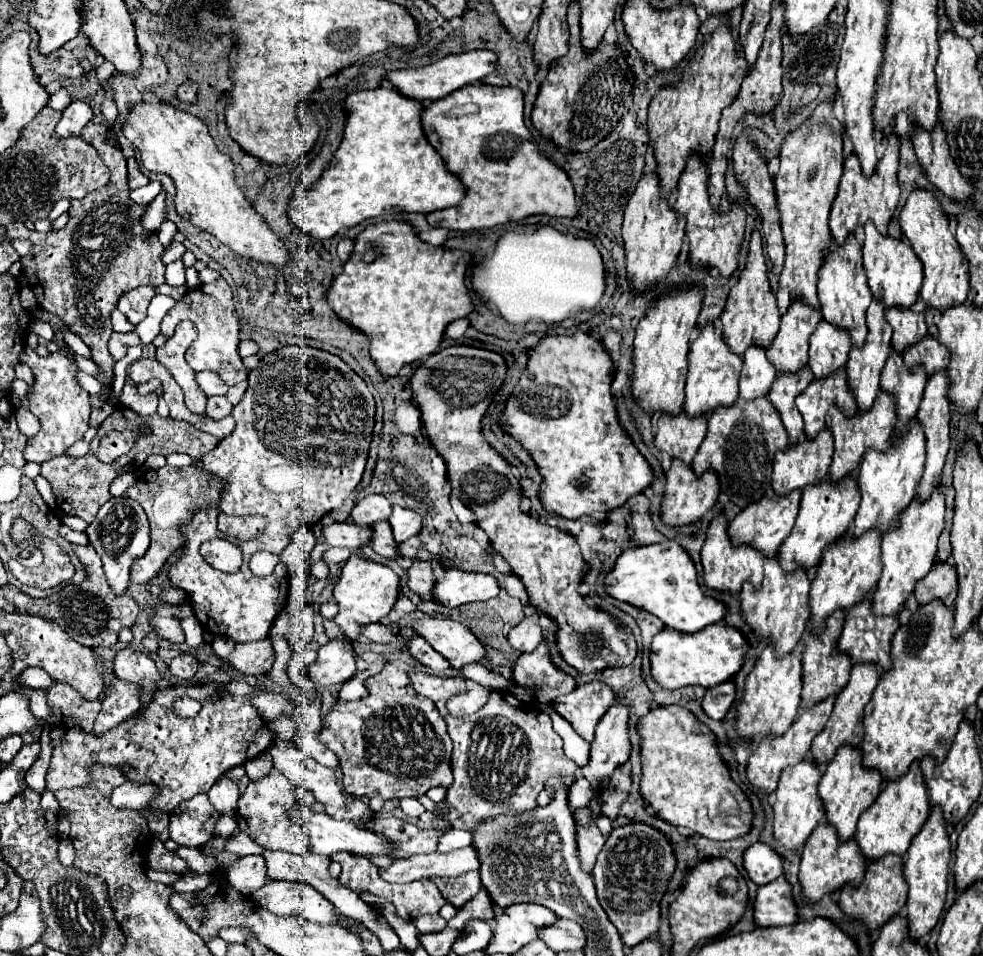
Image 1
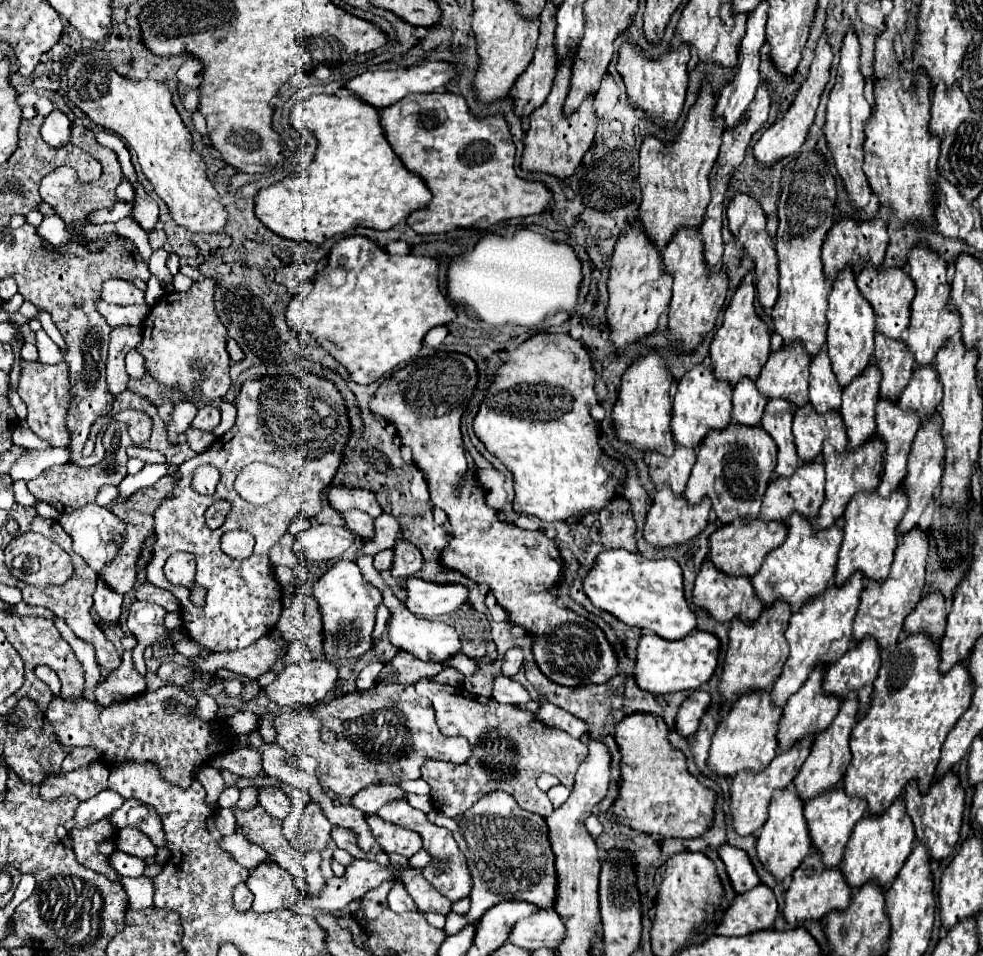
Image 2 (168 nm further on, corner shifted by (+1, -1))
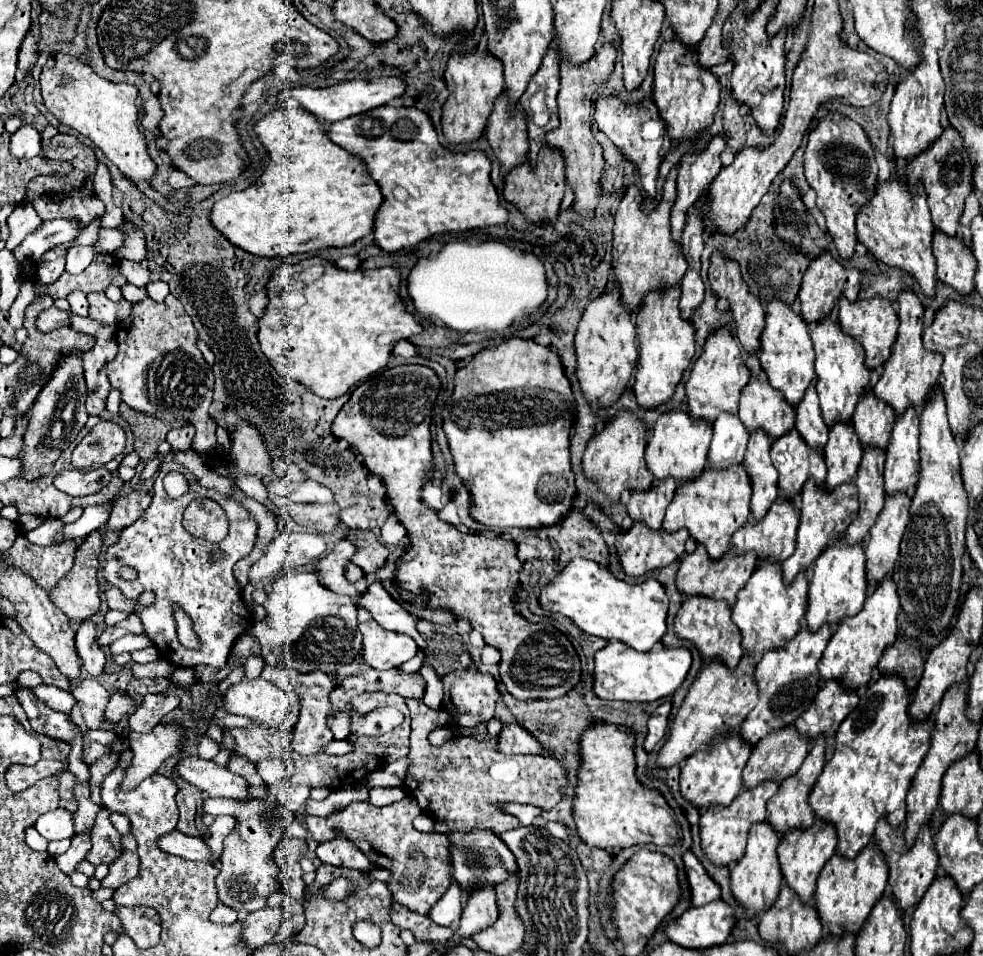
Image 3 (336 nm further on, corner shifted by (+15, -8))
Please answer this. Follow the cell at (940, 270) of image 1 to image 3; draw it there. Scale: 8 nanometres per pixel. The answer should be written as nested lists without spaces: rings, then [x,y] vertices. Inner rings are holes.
[[[904,288],[898,296],[898,318],[900,318],[900,328],[898,328],[896,342],[892,346],[892,354],[888,362],[884,362],[882,376],[874,386],[874,394],[886,400],[896,414],[900,414],[900,410],[904,410],[908,402],[912,402],[918,410],[922,408],[924,398],[928,398],[928,390],[940,380],[940,366],[942,366],[942,354],[924,350],[922,344],[924,304],[920,302],[920,298],[912,288]]]

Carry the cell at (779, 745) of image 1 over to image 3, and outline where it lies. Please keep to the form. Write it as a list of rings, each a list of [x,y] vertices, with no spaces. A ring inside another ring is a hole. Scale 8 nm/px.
[[[768,780],[768,782],[760,782],[756,788],[744,788],[730,806],[722,806],[722,804],[714,804],[712,808],[702,812],[700,818],[700,838],[702,838],[702,850],[708,854],[708,858],[714,864],[732,864],[736,860],[742,858],[746,842],[748,842],[748,830],[754,822],[762,822],[766,820],[766,802],[770,796],[776,794],[778,790],[778,782]]]

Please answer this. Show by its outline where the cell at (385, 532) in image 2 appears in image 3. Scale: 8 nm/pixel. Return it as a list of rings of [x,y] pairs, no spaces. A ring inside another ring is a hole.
[[[340,540],[330,554],[320,558],[318,574],[324,578],[324,584],[330,590],[358,600],[363,594],[361,590],[366,590],[368,587],[366,579],[360,579],[357,583],[352,584],[344,578],[344,568],[352,560],[354,554],[356,554],[356,544],[348,540]]]

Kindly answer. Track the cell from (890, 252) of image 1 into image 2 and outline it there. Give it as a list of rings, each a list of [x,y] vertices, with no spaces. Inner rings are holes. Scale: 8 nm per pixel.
[[[866,265],[860,275],[856,277],[856,285],[864,299],[872,305],[876,315],[876,331],[882,335],[888,335],[890,339],[900,339],[902,333],[908,329],[910,323],[910,303],[916,295],[916,287],[912,279],[898,267],[894,269],[876,269],[872,265]]]

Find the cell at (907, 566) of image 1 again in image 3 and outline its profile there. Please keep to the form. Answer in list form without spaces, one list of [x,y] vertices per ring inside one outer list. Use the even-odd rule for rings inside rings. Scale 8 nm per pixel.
[[[886,574],[886,578],[878,582],[874,592],[868,594],[864,608],[856,616],[846,616],[838,622],[838,628],[828,642],[828,648],[824,650],[824,658],[820,660],[822,682],[836,678],[850,688],[860,688],[868,684],[872,678],[872,670],[878,664],[884,648],[896,640],[896,632],[898,632],[896,618],[900,608],[902,606],[898,596],[898,584],[892,578],[892,574]]]

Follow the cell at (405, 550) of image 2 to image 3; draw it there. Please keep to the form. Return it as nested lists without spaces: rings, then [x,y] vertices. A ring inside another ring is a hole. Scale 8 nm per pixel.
[[[356,530],[348,536],[348,540],[356,542],[358,552],[356,558],[352,558],[354,564],[358,564],[364,572],[376,572],[378,568],[384,568],[390,556],[390,550],[378,542],[376,534],[370,530]]]

